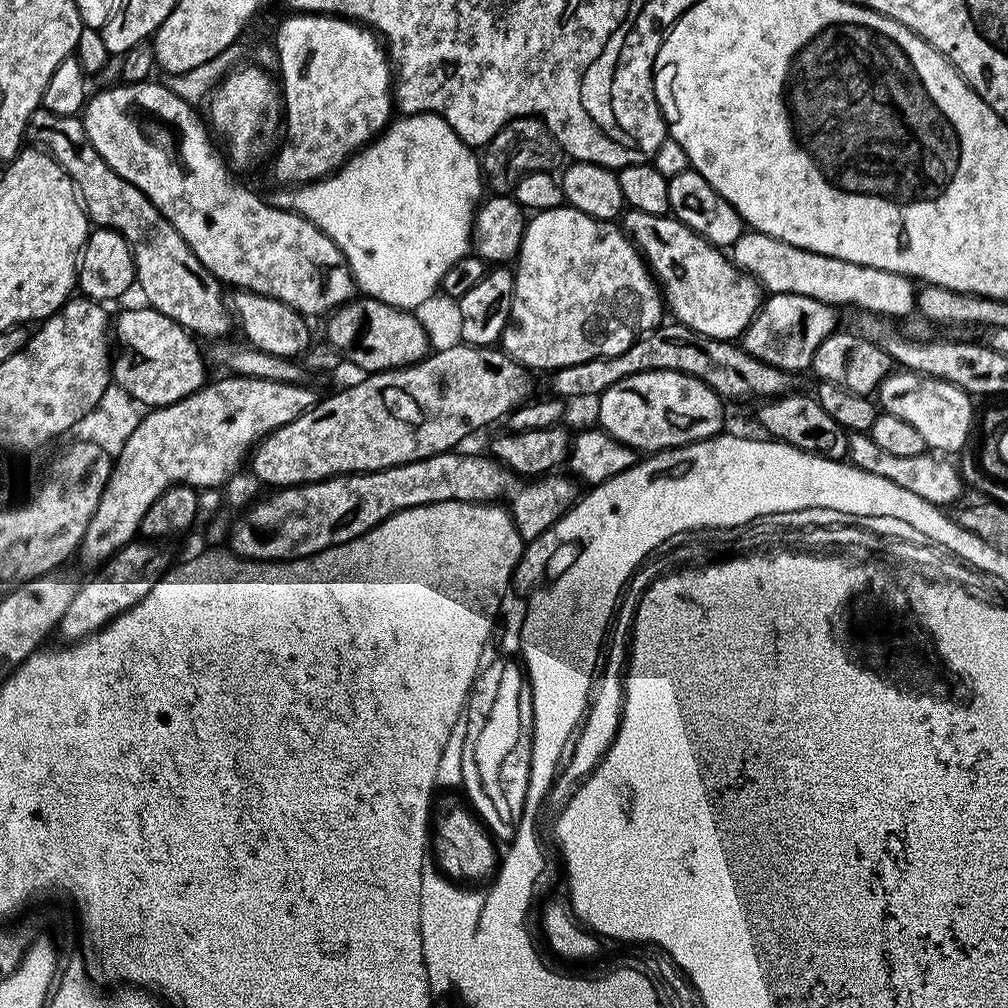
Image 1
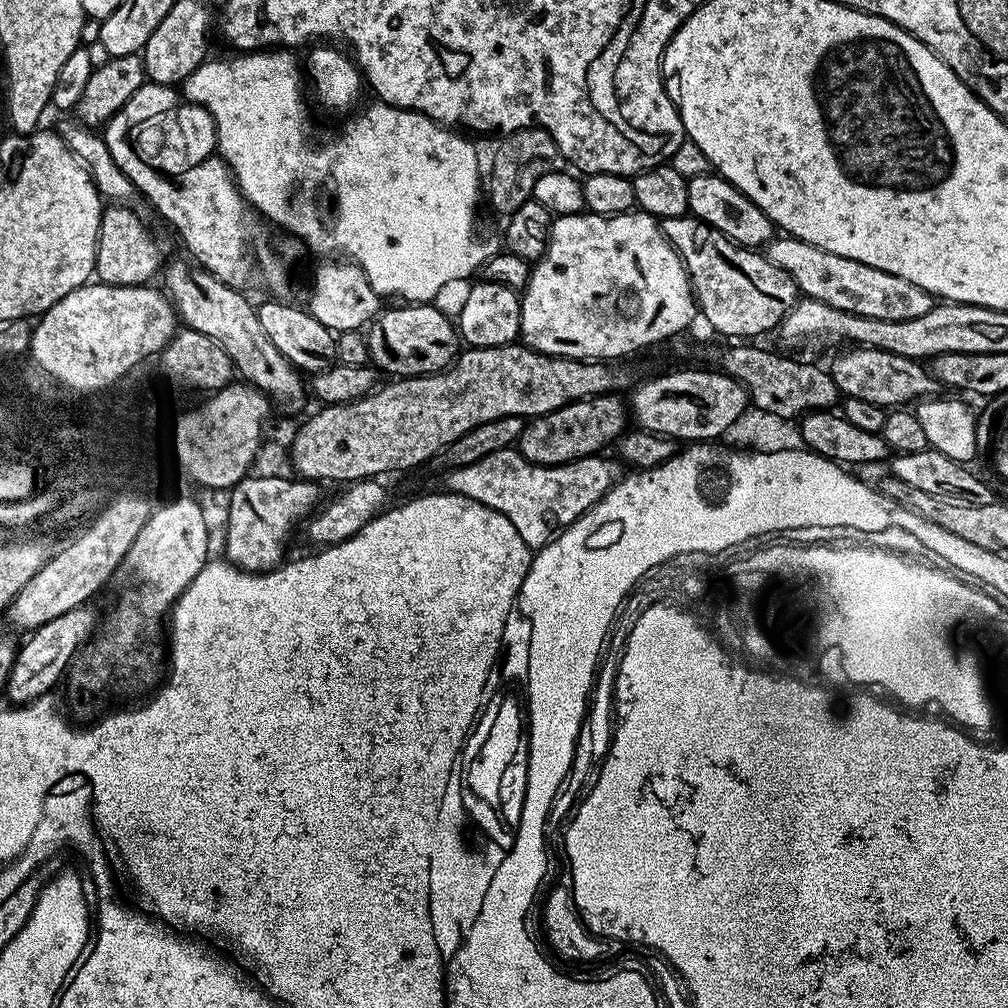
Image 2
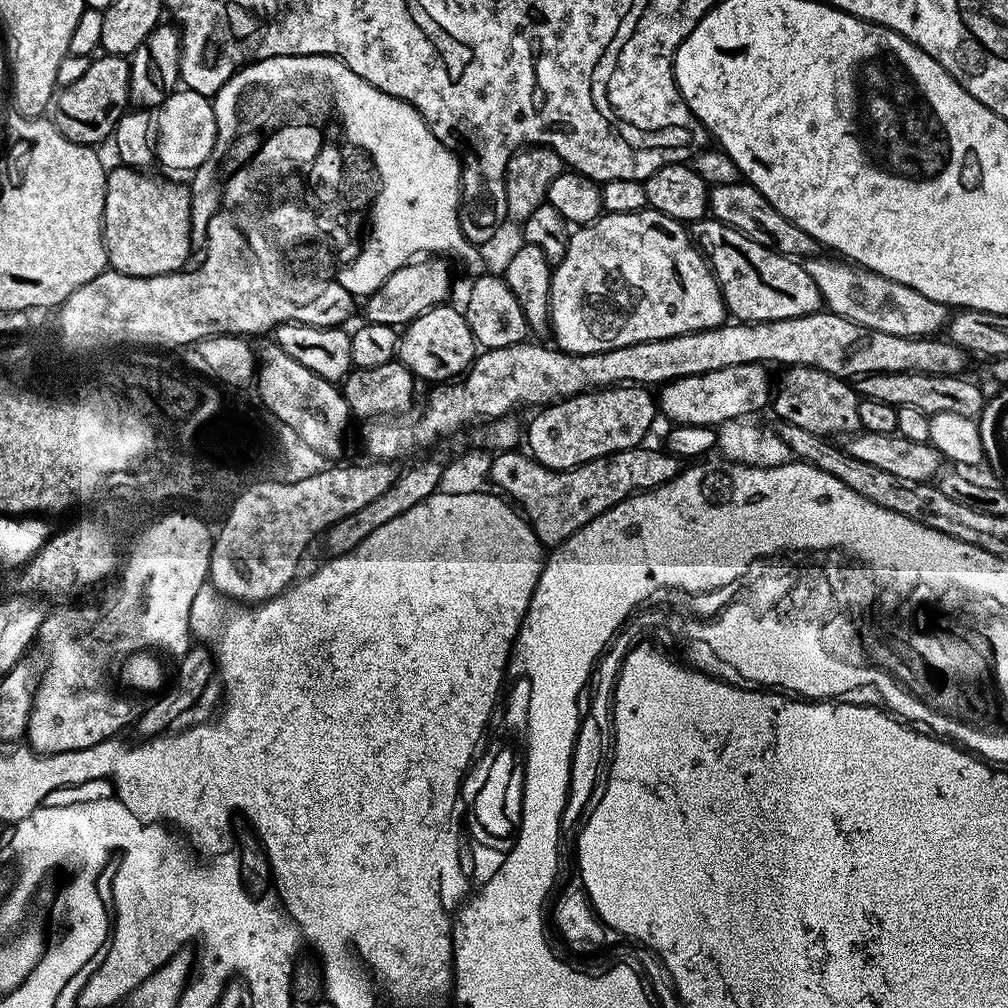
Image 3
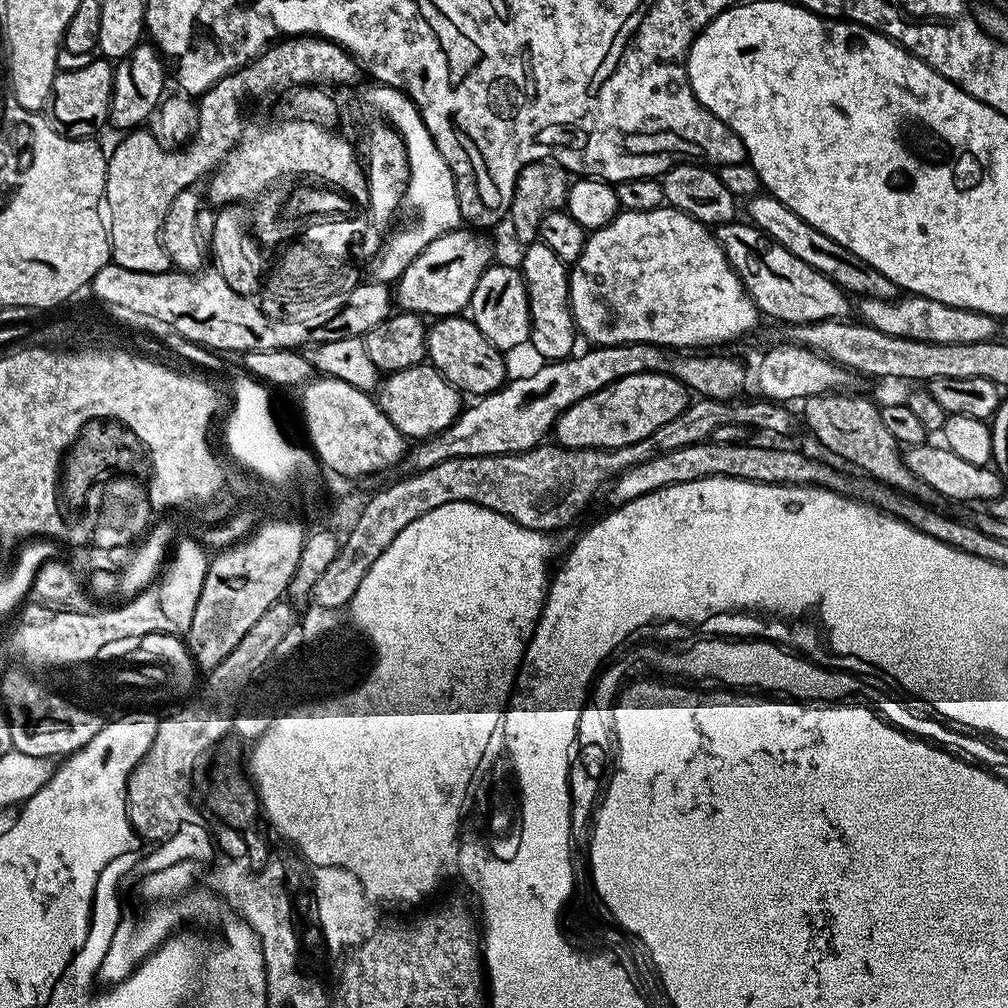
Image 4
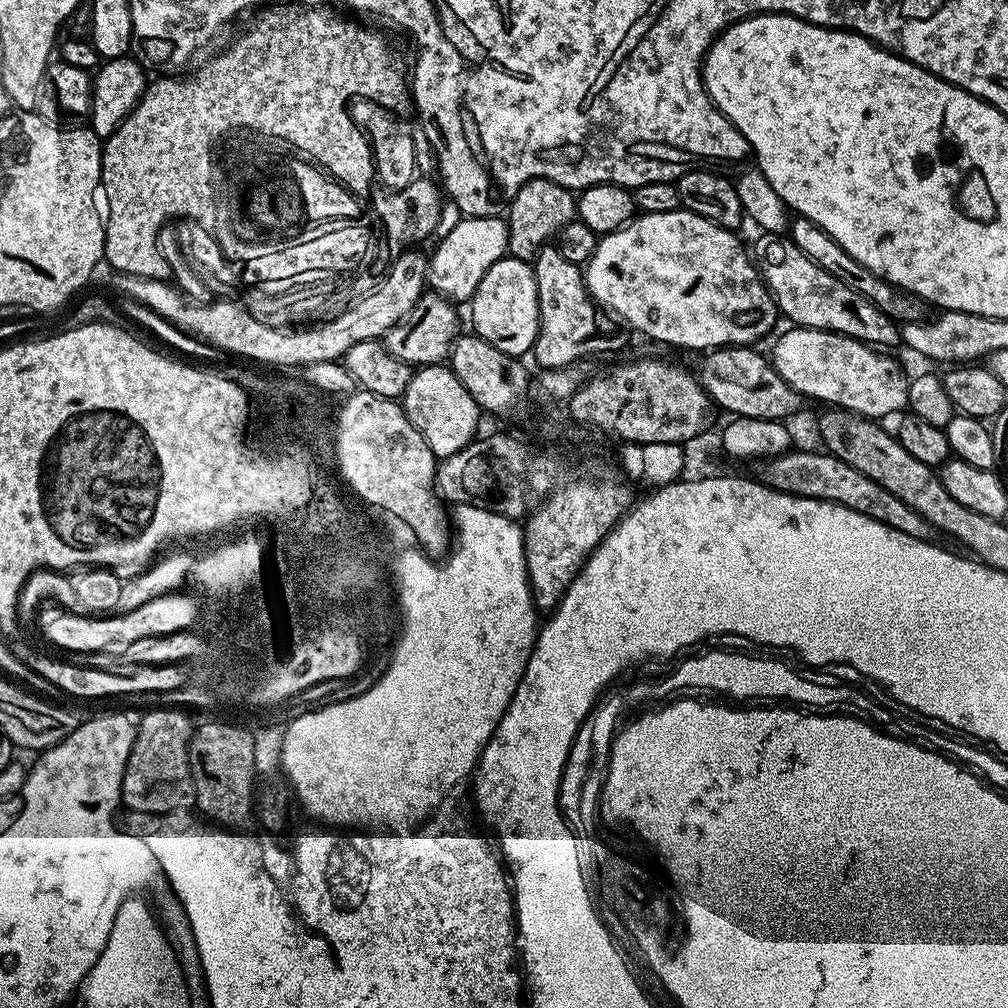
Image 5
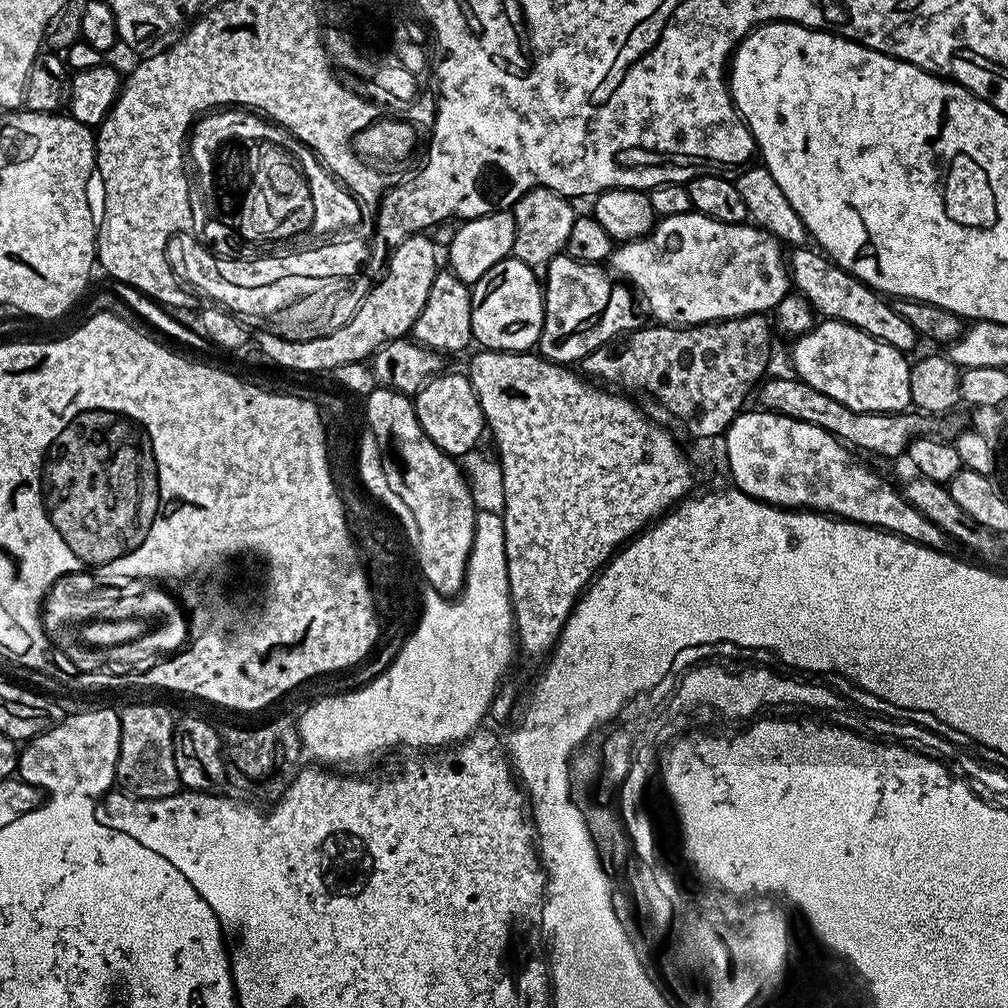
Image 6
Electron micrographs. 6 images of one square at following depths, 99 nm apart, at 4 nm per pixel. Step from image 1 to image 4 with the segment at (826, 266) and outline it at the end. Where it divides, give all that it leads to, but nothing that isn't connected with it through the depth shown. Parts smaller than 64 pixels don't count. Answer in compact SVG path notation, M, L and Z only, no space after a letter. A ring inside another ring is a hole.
M904 294L894 300L863 298L859 301L858 312L859 308L859 319L874 330L882 330L882 334L894 334L898 338L914 338L918 342L982 342L997 335L997 317L978 310L950 306L925 296Z

